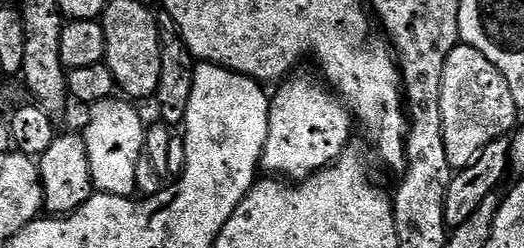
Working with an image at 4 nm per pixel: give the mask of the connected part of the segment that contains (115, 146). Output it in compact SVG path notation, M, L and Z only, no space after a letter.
M116 101L97 102L89 109L92 111L88 114L89 122L82 129L82 137L90 160L93 187L99 193L126 198L137 193L136 161L145 153L146 122L140 119L131 101Z

